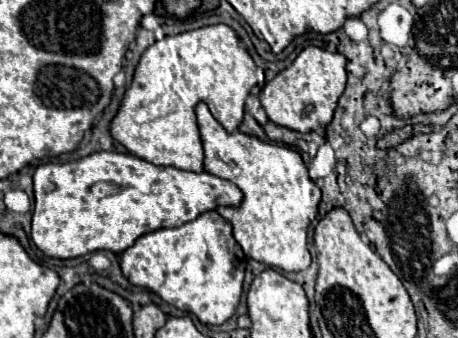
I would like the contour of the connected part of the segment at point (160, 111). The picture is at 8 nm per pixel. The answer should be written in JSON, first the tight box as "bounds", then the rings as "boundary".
{"bounds":[112,24,265,172],"boundary":[[[226,24],[216,26],[204,26],[198,30],[190,30],[178,36],[166,36],[158,42],[154,42],[140,58],[140,64],[136,68],[132,86],[126,90],[120,112],[112,120],[112,136],[124,144],[130,154],[144,158],[152,164],[162,166],[176,166],[180,170],[192,170],[202,172],[204,152],[200,142],[200,132],[196,124],[194,108],[198,102],[206,102],[212,116],[224,124],[228,132],[234,132],[244,116],[244,102],[252,90],[252,86],[265,82],[264,70],[254,64],[252,56],[238,46],[236,32]]]}

